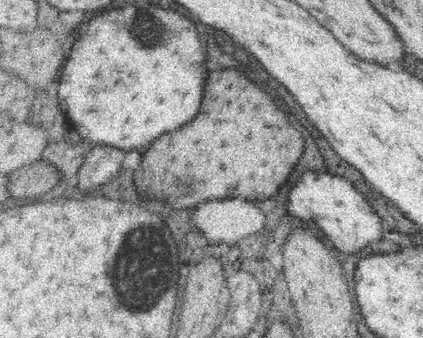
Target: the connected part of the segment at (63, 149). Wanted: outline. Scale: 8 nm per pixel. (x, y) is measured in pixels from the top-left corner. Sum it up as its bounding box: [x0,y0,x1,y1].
[40,141,92,182]

